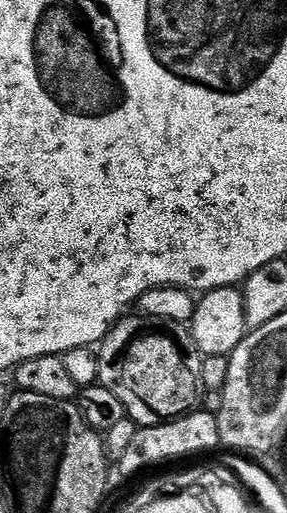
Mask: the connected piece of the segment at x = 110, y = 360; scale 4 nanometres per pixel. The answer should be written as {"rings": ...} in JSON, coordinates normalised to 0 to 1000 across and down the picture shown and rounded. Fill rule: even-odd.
{"rings":[[[429,616],[425,624],[369,651],[369,663],[352,667],[341,688],[341,739],[352,750],[376,754],[404,778],[439,795],[443,815],[481,832],[561,828],[603,813],[631,813],[693,795],[690,780],[711,768],[704,749],[707,694],[693,688],[676,655],[648,634],[610,626],[575,626],[554,618]]]}

